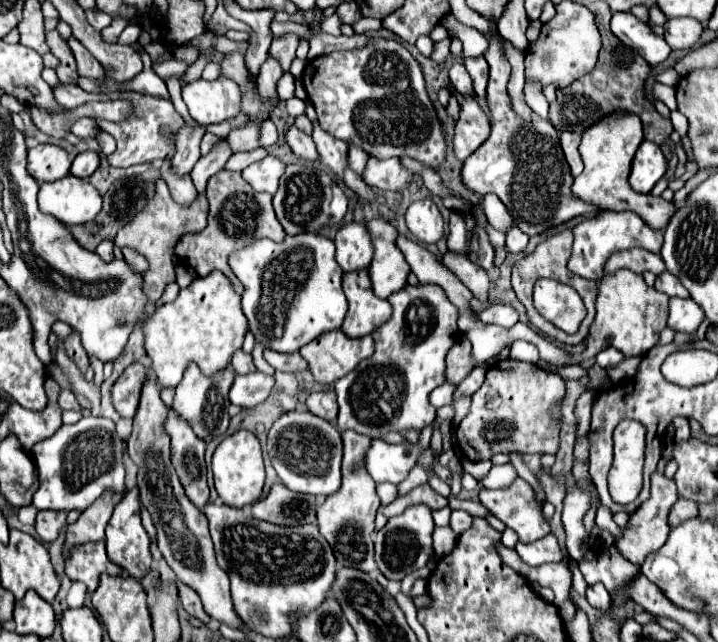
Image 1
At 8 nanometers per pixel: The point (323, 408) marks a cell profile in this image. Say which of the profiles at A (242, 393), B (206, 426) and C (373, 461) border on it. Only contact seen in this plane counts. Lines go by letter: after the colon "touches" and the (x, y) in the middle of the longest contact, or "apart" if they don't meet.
A: apart
B: apart
C: apart

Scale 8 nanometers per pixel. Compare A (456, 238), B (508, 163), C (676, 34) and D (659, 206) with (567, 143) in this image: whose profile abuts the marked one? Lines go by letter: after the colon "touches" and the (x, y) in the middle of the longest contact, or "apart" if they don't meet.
A: apart
B: touches (564, 156)
C: apart
D: touches (580, 157)

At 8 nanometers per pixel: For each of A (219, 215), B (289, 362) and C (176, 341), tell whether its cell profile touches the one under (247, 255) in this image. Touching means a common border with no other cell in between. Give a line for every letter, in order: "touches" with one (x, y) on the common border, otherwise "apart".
A: touches (255, 241)
B: touches (279, 351)
C: touches (243, 312)

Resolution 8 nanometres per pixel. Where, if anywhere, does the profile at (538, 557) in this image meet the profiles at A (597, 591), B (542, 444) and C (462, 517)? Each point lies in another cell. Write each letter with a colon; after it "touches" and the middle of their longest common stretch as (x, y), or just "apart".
A: apart
B: apart
C: apart

